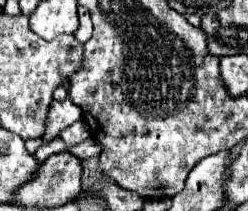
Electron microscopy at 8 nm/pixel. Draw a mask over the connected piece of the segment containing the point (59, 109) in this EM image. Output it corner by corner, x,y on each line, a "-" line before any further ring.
63,100
63,102
53,102
53,108
49,108
49,120
47,120
47,132
45,132
45,140
51,140
53,136
59,136
59,132
71,124
75,124
77,120
83,118
83,112
77,104
73,104
71,100

